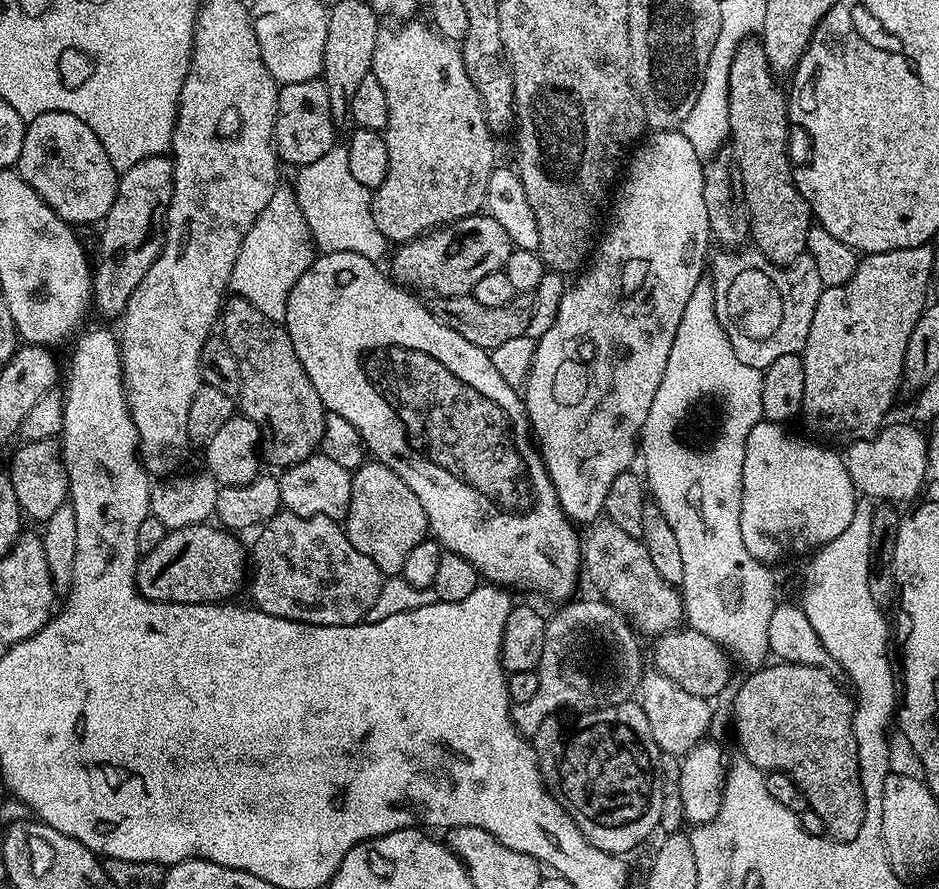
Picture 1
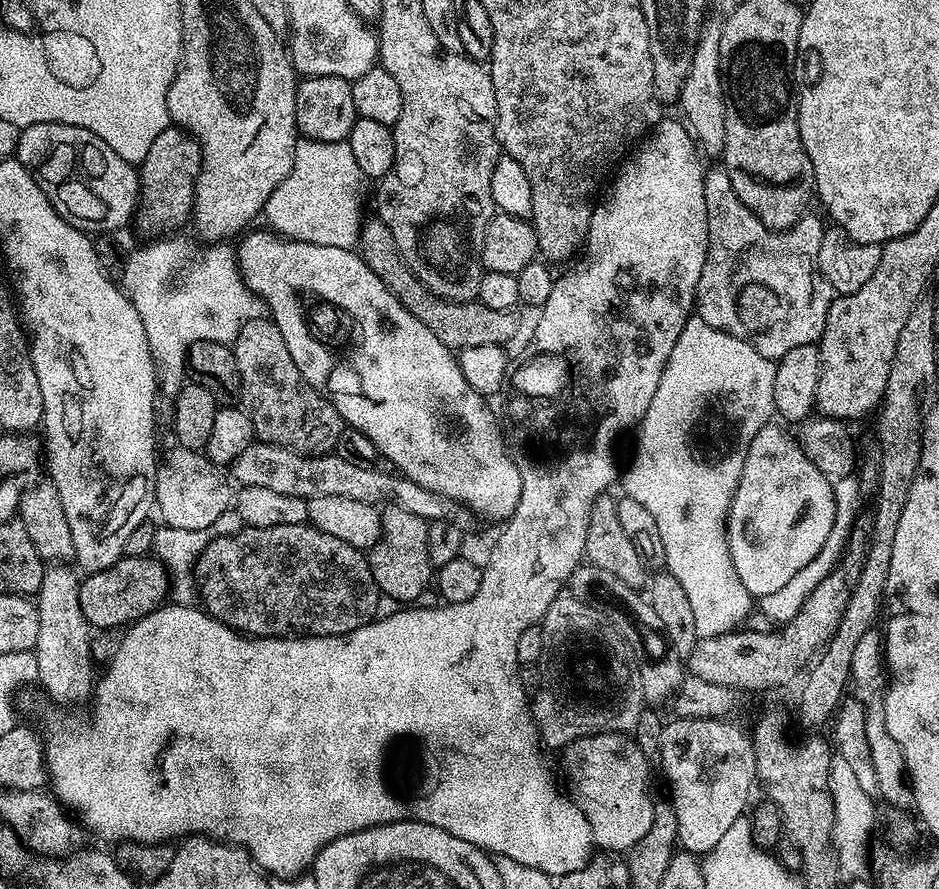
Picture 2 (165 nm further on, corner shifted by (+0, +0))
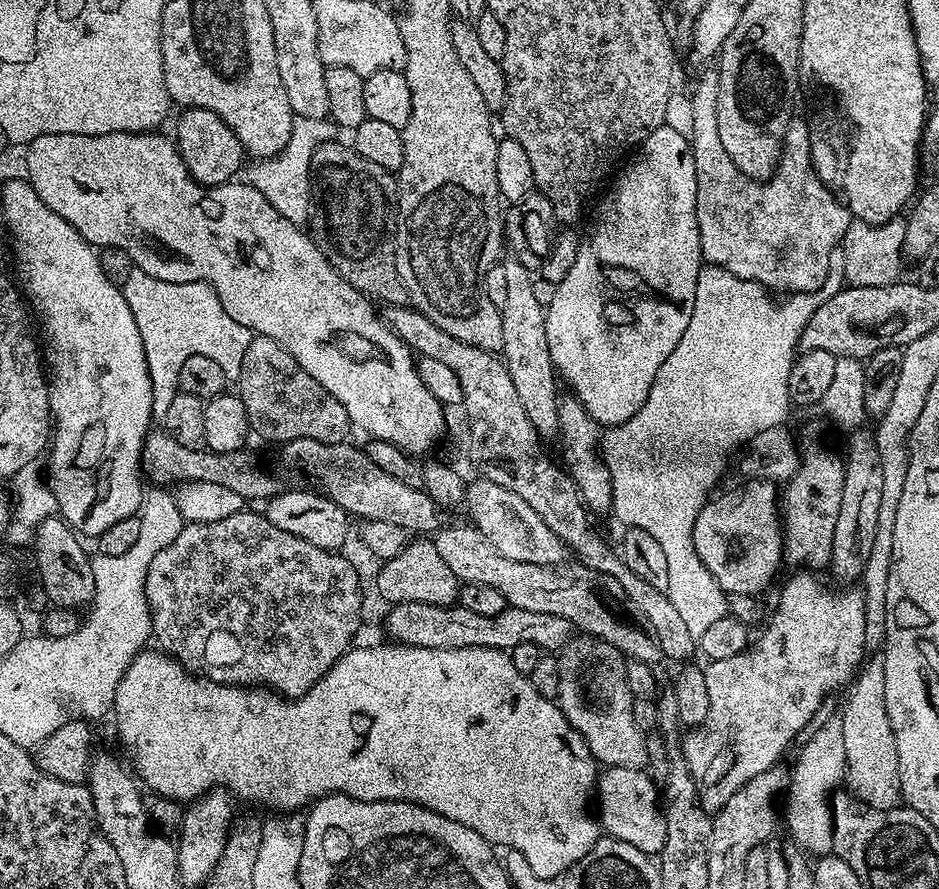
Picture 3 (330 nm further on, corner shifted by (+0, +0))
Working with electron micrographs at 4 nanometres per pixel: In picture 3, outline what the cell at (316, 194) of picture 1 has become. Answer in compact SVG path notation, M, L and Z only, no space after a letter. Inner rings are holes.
M293 117L290 140L277 156L263 157L247 167L247 183L254 186L274 210L290 222L305 225L311 217L311 168L313 152L318 145L327 144L337 137L338 129L329 119Z

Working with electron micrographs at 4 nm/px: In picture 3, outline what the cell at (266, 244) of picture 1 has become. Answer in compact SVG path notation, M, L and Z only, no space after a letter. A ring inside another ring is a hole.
M133 267L130 278L126 278L122 285L122 291L130 306L130 314L134 314L134 322L138 322L138 334L142 334L152 382L153 421L163 422L166 418L166 410L170 402L174 402L180 386L182 362L186 362L190 354L202 354L218 362L229 382L239 381L242 358L246 358L254 333L226 314L211 286L200 280L193 284L162 282L158 278L150 278L150 274L141 268Z

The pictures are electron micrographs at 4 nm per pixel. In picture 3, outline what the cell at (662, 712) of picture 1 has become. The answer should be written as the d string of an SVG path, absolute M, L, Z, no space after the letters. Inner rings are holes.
M475 526L468 528L441 527L435 533L434 543L438 554L442 554L442 562L454 570L456 579L464 584L478 586L494 586L502 598L513 608L534 610L537 614L558 614L558 618L566 618L573 629L582 631L589 637L605 640L614 646L621 656L628 660L637 660L649 666L656 666L662 660L658 642L643 627L635 628L624 620L619 620L604 605L600 592L596 587L602 583L600 573L590 570L579 562L563 564L531 564L530 562L514 562L514 558L506 558L498 554Z

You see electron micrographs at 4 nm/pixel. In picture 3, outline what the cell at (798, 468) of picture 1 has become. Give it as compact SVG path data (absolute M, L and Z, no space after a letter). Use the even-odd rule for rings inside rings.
M749 480L741 483L741 488L732 488L729 492L724 492L720 497L709 499L704 505L704 509L698 514L698 518L694 522L694 550L698 550L698 558L702 560L702 566L706 566L706 570L710 570L710 574L714 574L714 578L718 582L718 586L728 596L732 595L748 595L755 597L758 592L762 591L768 583L776 576L780 564L784 560L784 529L782 527L782 508L778 503L778 488L771 480Z

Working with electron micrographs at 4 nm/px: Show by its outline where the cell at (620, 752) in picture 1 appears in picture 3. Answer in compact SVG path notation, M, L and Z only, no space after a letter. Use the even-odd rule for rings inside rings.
M605 767L599 773L594 789L595 803L600 803L598 823L611 839L621 840L638 850L642 850L649 858L655 857L662 850L666 842L666 822L662 811L661 801L658 799L658 785L644 768L610 768Z

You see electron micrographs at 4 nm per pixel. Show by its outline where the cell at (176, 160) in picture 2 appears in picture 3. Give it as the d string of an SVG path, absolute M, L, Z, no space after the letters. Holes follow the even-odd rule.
M186 108L179 113L176 120L176 136L174 143L180 151L180 157L186 162L188 173L198 184L226 184L233 179L236 171L243 169L246 164L246 153L242 142L238 142L238 134L214 110L201 108Z

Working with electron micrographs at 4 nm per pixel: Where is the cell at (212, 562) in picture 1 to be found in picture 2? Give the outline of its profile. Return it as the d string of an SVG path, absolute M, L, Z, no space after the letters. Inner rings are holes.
M123 555L118 562L114 562L114 566L101 572L89 572L81 579L82 614L88 619L88 623L93 629L120 627L123 629L125 626L135 624L155 608L161 607L169 592L168 569L156 559L155 555Z

